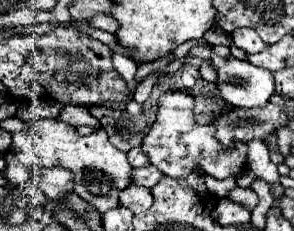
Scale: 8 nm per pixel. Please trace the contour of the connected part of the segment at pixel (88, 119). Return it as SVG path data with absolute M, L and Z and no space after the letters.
M65 106L59 114L59 120L69 124L69 126L91 126L91 128L101 128L101 124L91 116L91 112L87 108L81 108L81 106Z

